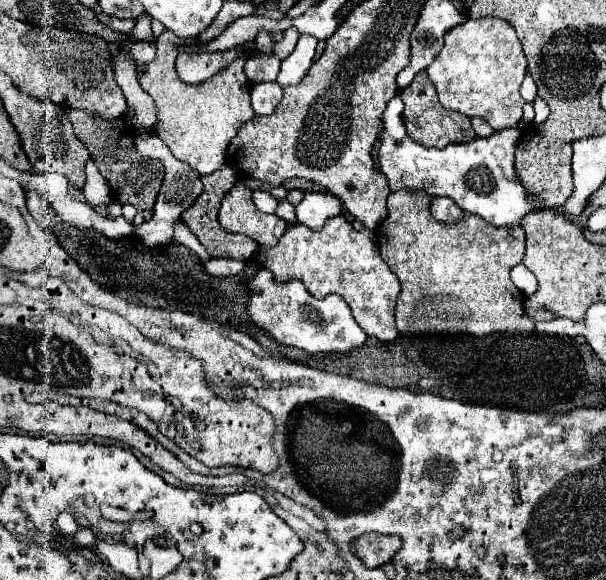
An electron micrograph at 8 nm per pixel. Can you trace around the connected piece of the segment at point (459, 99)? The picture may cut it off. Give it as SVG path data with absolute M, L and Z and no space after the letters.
M496 17L466 19L450 29L444 41L440 55L426 69L440 103L462 115L482 117L494 131L514 127L522 117L520 85L528 63L512 25Z

